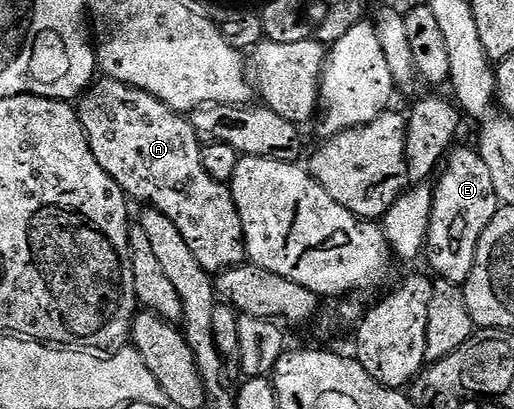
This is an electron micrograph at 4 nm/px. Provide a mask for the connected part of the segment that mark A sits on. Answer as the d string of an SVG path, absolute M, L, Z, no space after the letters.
M99 78L83 93L77 104L79 121L89 138L89 150L101 165L101 170L121 186L132 201L140 200L147 208L156 208L177 230L193 250L193 258L201 262L205 271L218 274L227 268L237 267L247 260L247 247L243 237L241 218L233 202L230 187L224 181L214 180L201 166L203 144L197 138L190 119L182 112L175 112L165 102L153 98L145 90L137 90L120 80Z

